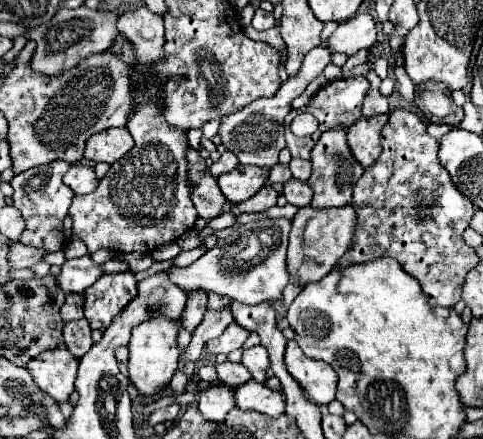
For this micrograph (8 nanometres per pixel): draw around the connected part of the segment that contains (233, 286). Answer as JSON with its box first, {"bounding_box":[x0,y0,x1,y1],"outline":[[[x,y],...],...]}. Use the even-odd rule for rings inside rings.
{"bounding_box":[166,219,290,305],"outline":[[[262,219],[242,225],[234,235],[218,239],[216,247],[206,251],[198,261],[188,267],[172,265],[166,275],[172,283],[182,287],[186,293],[192,291],[212,291],[218,295],[228,295],[246,305],[256,305],[262,301],[282,299],[282,289],[290,281],[286,251],[288,251],[288,219]]]}

